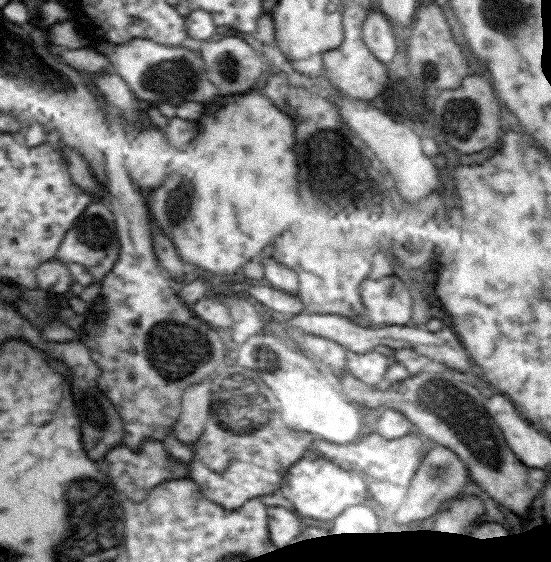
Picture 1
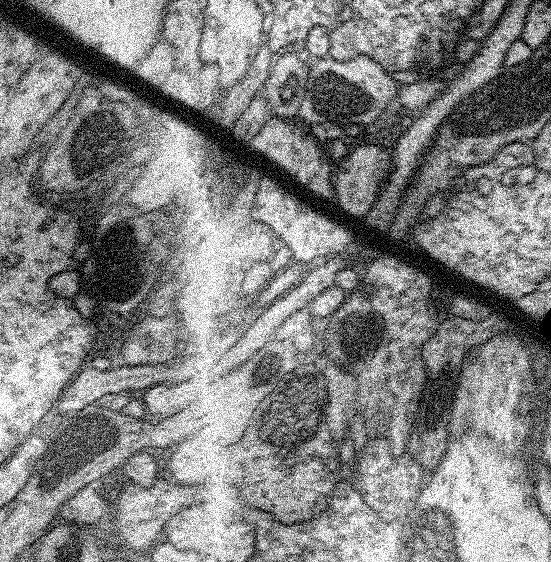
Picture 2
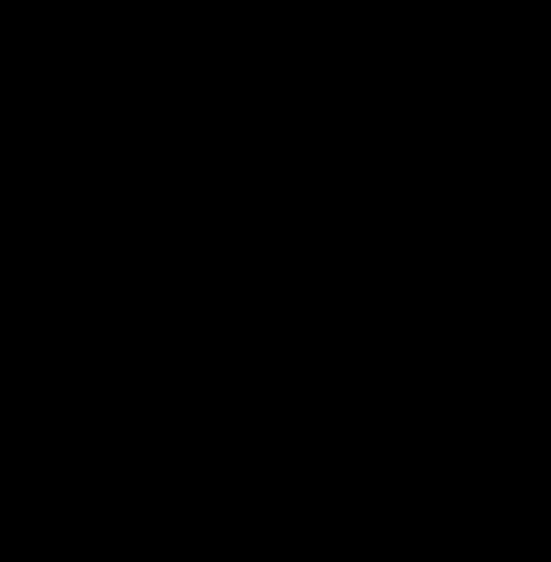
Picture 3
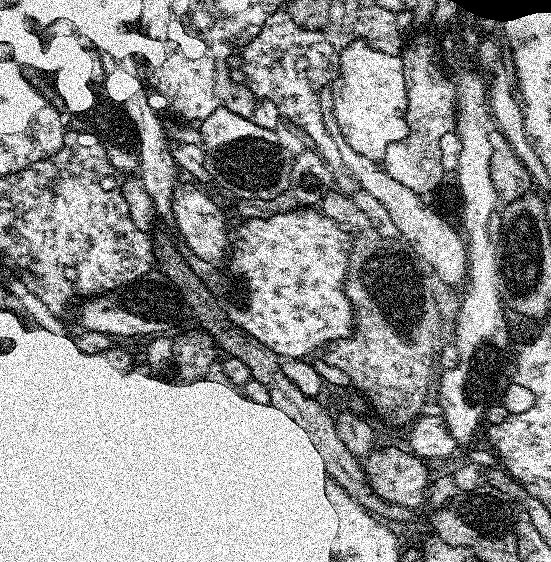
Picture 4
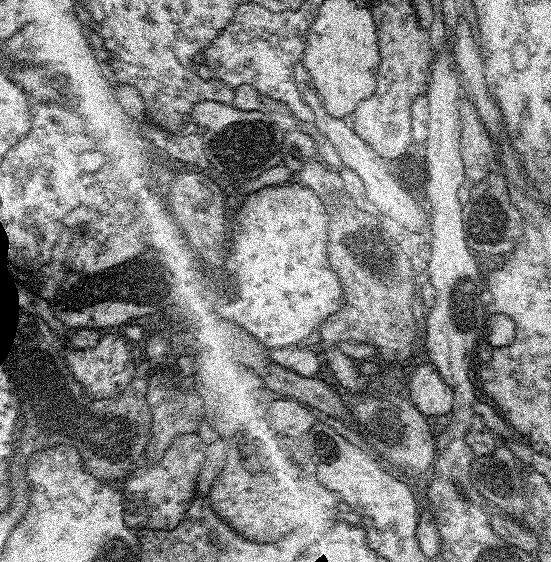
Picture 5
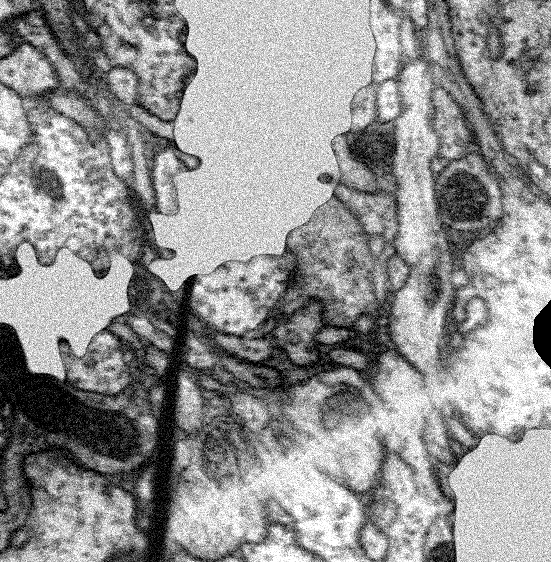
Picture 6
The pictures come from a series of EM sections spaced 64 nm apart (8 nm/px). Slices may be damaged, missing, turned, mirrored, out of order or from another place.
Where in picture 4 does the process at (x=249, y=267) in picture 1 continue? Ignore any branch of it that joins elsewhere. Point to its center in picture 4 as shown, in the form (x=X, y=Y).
(x=338, y=377)

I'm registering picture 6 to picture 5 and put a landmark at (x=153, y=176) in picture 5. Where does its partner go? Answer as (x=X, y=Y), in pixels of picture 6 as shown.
(x=141, y=160)

